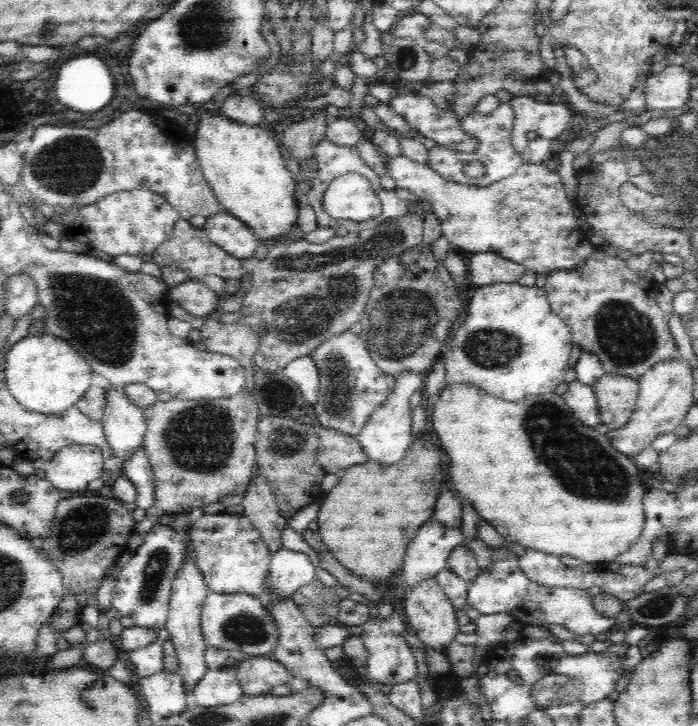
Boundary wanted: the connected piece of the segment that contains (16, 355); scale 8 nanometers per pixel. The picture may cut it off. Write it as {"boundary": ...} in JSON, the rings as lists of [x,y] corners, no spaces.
{"boundary":[[[43,333],[26,335],[5,355],[5,377],[12,396],[26,409],[57,415],[74,406],[90,388],[93,370],[64,339]]]}

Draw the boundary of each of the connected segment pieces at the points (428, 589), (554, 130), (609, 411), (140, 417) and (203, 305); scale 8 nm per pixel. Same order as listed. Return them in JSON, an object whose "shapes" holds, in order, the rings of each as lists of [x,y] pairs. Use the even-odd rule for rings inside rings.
{"shapes":[[[[435,578],[425,580],[417,587],[414,587],[403,602],[407,620],[414,631],[414,634],[436,653],[448,654],[452,642],[456,641],[459,632],[459,625],[456,621],[456,609],[446,597],[442,587],[438,585]]],[[[515,96],[510,100],[510,105],[514,115],[510,145],[514,148],[513,152],[519,154],[519,156],[524,154],[525,148],[529,143],[526,132],[535,132],[537,136],[546,138],[559,146],[566,135],[566,129],[572,122],[572,111],[558,97],[551,102],[544,103],[536,101],[531,96]]],[[[606,373],[593,386],[599,406],[601,428],[615,431],[628,424],[639,395],[639,384],[631,378]]],[[[108,386],[103,434],[108,447],[120,461],[119,476],[125,476],[127,462],[144,447],[147,424],[142,410],[128,401],[122,389]]],[[[186,281],[170,290],[172,304],[179,305],[192,316],[206,316],[216,311],[220,298],[203,281]]]]}

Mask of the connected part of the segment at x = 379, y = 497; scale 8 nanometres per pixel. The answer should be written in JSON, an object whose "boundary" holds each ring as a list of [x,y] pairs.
{"boundary":[[[418,438],[412,442],[400,462],[384,466],[368,459],[362,464],[348,466],[339,476],[342,476],[340,482],[326,496],[319,510],[317,532],[320,532],[324,544],[338,558],[338,562],[342,562],[344,568],[372,583],[388,580],[395,576],[403,565],[406,548],[416,536],[418,528],[433,519],[436,498],[442,486],[442,452],[430,440]]]}

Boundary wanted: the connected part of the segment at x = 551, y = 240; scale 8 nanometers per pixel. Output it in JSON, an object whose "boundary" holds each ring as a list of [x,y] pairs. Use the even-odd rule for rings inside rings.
{"boundary":[[[383,156],[383,162],[396,188],[409,190],[422,201],[432,205],[435,215],[442,225],[442,234],[451,244],[451,247],[468,252],[496,252],[502,258],[517,262],[538,274],[548,274],[554,270],[570,270],[584,262],[596,248],[587,245],[585,238],[580,234],[574,204],[566,197],[564,185],[558,174],[540,164],[523,164],[509,178],[491,186],[461,186],[452,181],[446,181],[441,174],[436,173],[426,164],[400,156]]]}

